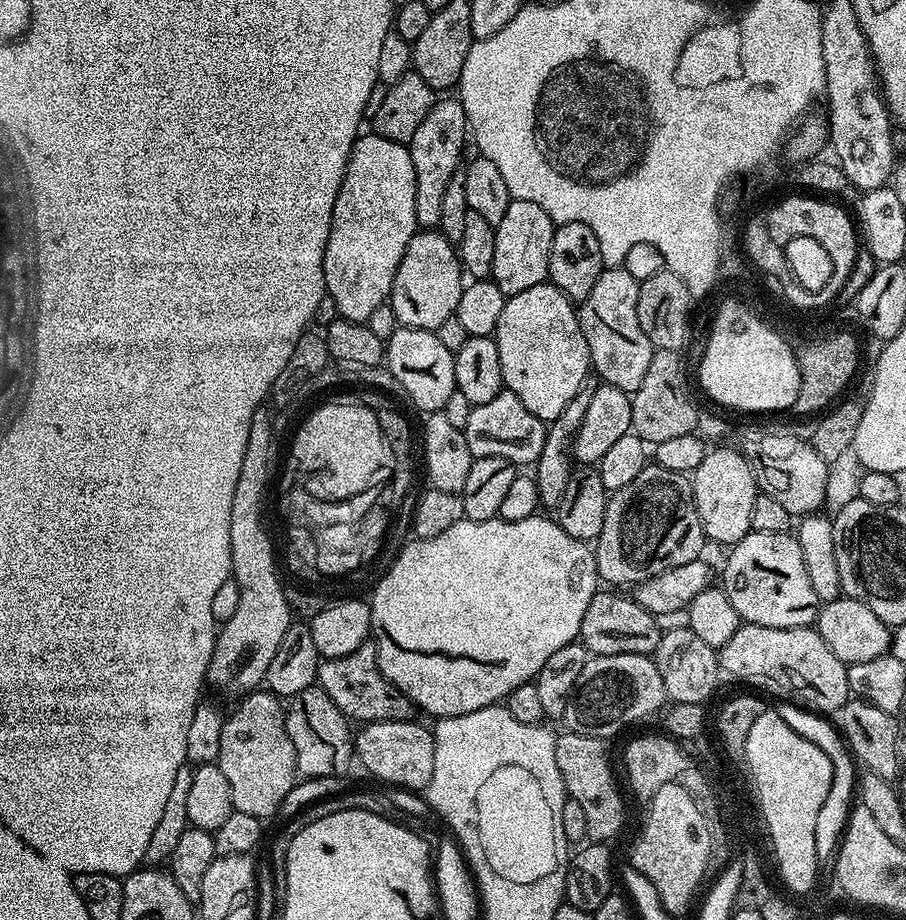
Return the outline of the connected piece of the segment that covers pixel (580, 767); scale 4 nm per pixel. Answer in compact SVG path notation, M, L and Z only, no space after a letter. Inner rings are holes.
M564 730L557 735L554 746L554 758L564 779L564 791L571 800L580 803L582 810L586 810L587 839L592 842L612 842L624 824L624 800L616 789L616 780L612 777L612 764L608 761L608 748L604 744L607 743L601 737Z

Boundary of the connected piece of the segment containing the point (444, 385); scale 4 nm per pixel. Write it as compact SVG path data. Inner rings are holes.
M397 327L396 333L386 341L386 367L402 382L402 390L418 411L431 414L446 406L446 398L456 391L454 353L438 342L435 331L426 328Z

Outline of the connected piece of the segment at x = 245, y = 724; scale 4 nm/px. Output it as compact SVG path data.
M253 690L225 719L222 730L219 765L226 782L230 782L230 798L235 811L254 814L267 821L280 808L298 781L294 742L286 730L285 705L281 697L267 690Z

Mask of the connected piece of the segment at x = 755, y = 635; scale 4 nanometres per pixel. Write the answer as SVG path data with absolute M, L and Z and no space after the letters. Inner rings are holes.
M741 623L730 640L718 649L718 663L725 673L740 680L753 680L760 688L781 692L781 697L815 713L835 714L850 698L848 665L822 642L812 626L775 628Z

